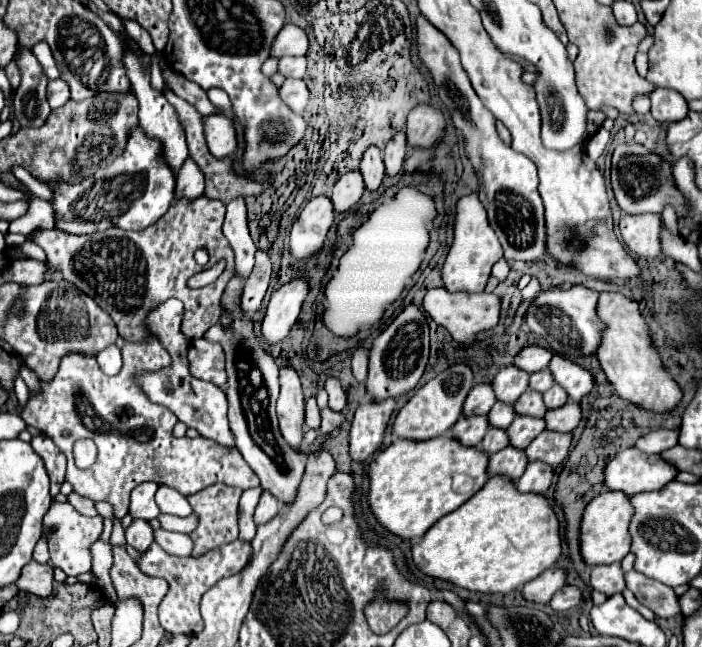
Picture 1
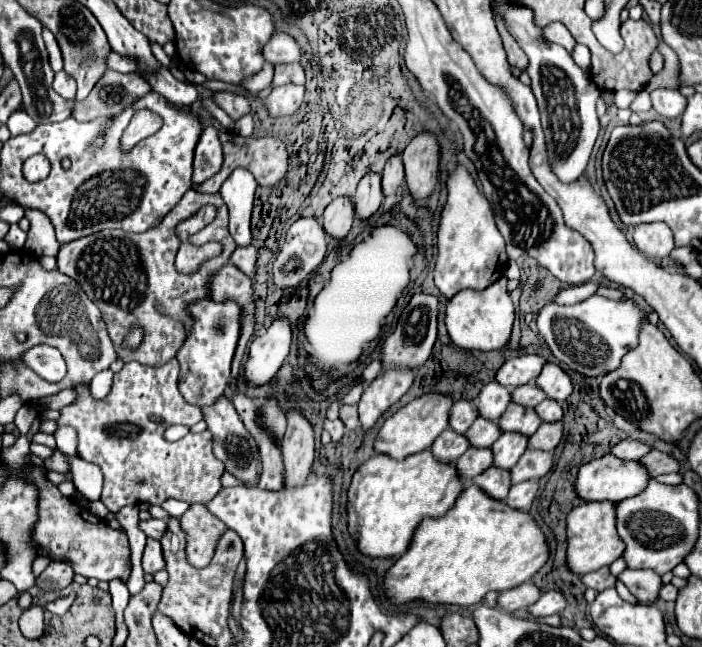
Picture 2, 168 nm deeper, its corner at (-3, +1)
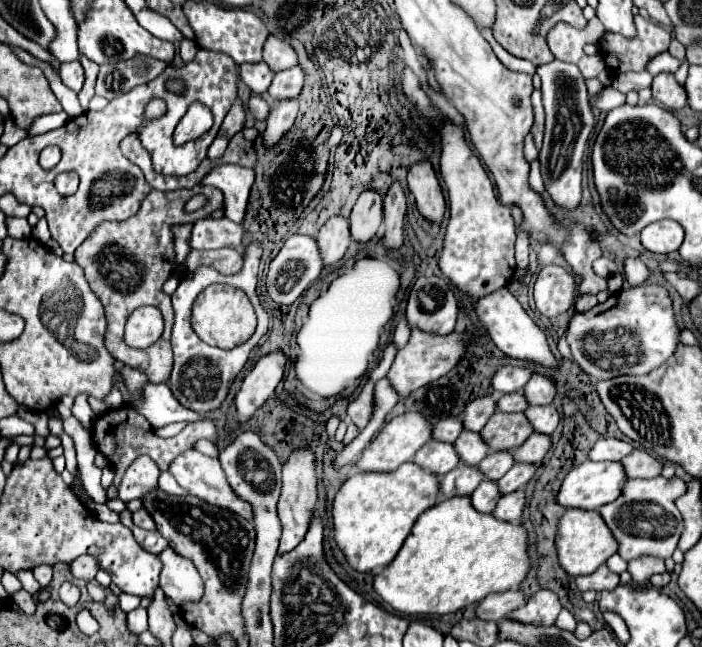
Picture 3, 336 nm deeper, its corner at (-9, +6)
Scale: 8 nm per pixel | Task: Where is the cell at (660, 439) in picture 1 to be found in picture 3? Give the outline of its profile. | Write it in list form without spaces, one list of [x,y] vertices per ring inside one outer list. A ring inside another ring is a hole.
[[[603,437],[591,447],[589,459],[591,461],[621,461],[625,455],[629,455],[629,451],[633,451],[631,443],[619,441],[613,437]]]

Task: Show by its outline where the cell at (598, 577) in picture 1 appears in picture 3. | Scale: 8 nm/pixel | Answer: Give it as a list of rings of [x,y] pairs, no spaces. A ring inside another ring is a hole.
[[[601,565],[595,573],[591,573],[591,575],[583,575],[583,577],[575,577],[575,585],[577,585],[577,589],[579,591],[589,591],[589,589],[593,589],[593,591],[597,591],[597,593],[601,593],[601,591],[613,591],[617,585],[619,585],[619,575],[615,575],[615,573],[611,573],[605,565]]]

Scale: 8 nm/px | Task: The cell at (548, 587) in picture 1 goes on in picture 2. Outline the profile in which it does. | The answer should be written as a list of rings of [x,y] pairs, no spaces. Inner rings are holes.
[[[525,582],[517,588],[511,588],[507,592],[501,592],[497,602],[501,606],[501,610],[505,612],[513,612],[517,608],[527,608],[529,604],[535,604],[541,598],[543,590],[539,586],[535,586],[533,582]]]

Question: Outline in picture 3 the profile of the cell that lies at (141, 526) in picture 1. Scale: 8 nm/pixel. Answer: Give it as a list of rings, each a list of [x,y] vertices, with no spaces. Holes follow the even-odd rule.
[[[167,547],[159,555],[163,563],[161,571],[161,589],[163,593],[181,609],[185,603],[197,603],[203,597],[203,581],[195,569],[195,565],[177,555],[171,547]]]

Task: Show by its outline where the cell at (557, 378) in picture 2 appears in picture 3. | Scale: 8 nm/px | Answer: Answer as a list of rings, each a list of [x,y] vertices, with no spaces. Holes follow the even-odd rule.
[[[533,375],[521,393],[529,405],[551,405],[555,397],[555,385],[545,375]]]

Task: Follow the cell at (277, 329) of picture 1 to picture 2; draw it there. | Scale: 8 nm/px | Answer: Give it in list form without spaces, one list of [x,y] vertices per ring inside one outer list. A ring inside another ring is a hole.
[[[279,316],[271,322],[271,326],[251,342],[249,360],[245,362],[245,376],[253,386],[267,384],[281,364],[285,362],[291,346],[291,324],[287,318]]]

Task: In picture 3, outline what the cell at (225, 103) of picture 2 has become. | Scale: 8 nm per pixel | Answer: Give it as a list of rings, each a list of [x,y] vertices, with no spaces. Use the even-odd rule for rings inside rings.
[[[259,95],[251,97],[249,103],[247,103],[247,107],[249,107],[251,115],[253,115],[257,121],[265,121],[267,115],[269,115],[269,111],[271,111],[271,107],[269,107],[269,105],[259,97]]]

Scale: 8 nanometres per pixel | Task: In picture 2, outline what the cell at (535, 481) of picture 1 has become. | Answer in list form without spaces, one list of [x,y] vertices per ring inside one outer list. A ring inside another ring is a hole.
[[[525,480],[521,484],[513,484],[505,502],[511,506],[511,508],[519,508],[519,510],[529,510],[535,496],[537,496],[537,490],[539,490],[539,482],[537,480]]]

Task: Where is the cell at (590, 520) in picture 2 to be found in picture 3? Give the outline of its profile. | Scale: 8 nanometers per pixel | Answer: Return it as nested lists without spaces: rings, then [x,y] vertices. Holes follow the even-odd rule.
[[[565,511],[565,515],[557,523],[555,547],[561,569],[577,577],[593,573],[599,565],[603,565],[617,551],[617,541],[613,539],[613,535],[609,535],[605,523],[601,523],[597,511]]]

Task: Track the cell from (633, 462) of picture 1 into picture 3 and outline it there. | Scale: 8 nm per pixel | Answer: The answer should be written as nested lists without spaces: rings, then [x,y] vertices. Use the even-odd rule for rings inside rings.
[[[585,461],[565,475],[555,501],[565,509],[595,511],[615,501],[625,481],[621,463]]]

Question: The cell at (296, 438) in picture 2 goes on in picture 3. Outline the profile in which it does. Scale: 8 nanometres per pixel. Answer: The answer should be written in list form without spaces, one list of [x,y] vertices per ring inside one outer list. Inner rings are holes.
[[[309,447],[293,451],[293,455],[283,465],[283,491],[279,497],[279,519],[283,523],[283,535],[279,545],[279,555],[293,551],[309,531],[313,521],[313,511],[317,505],[317,479],[315,479],[315,455]]]

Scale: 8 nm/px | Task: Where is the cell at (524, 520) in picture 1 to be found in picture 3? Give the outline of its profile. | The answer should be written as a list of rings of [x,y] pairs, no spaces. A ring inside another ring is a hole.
[[[445,499],[427,509],[413,525],[409,537],[389,563],[373,579],[373,589],[385,603],[403,615],[445,615],[455,613],[471,603],[485,599],[489,593],[517,589],[529,571],[527,531],[521,525],[509,525],[491,515],[477,515],[469,507],[469,499]]]

